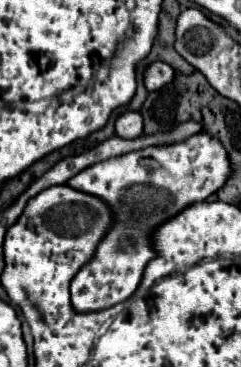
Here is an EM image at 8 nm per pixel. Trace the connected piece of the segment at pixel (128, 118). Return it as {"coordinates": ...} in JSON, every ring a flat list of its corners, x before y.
{"coordinates":[[126,112,116,120,116,134,126,140,140,138,144,134,144,122,140,112]]}

